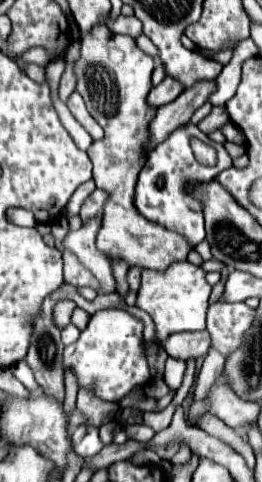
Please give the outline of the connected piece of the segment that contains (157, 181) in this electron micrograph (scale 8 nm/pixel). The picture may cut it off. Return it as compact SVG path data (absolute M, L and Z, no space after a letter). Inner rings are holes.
M184 124L184 126L178 128L164 140L160 142L150 154L148 154L148 160L138 176L138 182L136 182L136 192L134 192L134 206L136 210L150 222L156 222L156 224L162 224L168 230L174 230L174 232L180 232L182 236L188 238L188 242L192 246L196 246L198 242L204 240L204 220L202 220L202 204L192 196L192 194L186 194L186 188L188 184L206 184L206 182L212 182L222 170L230 168L232 158L228 156L226 148L214 140L210 140L196 124ZM200 138L202 142L210 144L216 154L218 154L218 162L214 168L210 166L202 166L198 164L198 160L194 158L194 153L191 148L191 139Z

